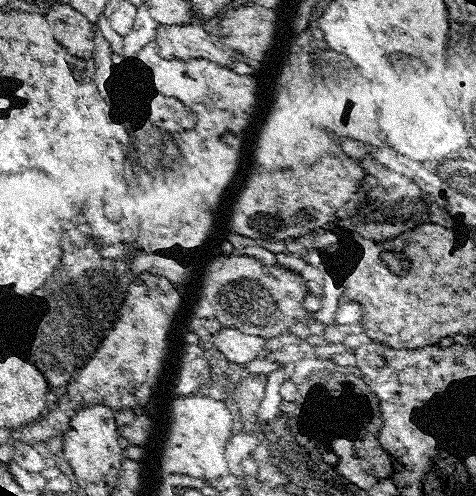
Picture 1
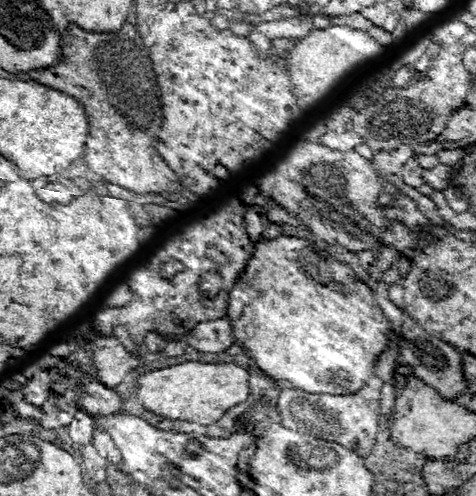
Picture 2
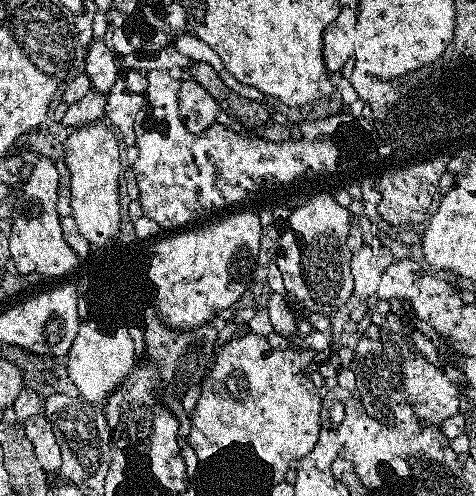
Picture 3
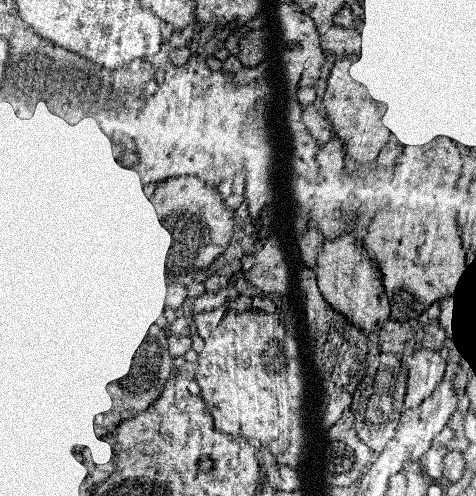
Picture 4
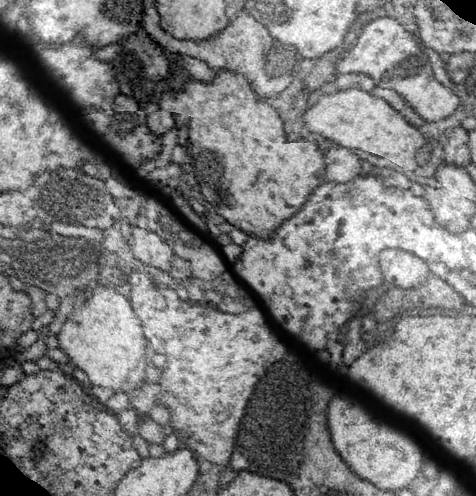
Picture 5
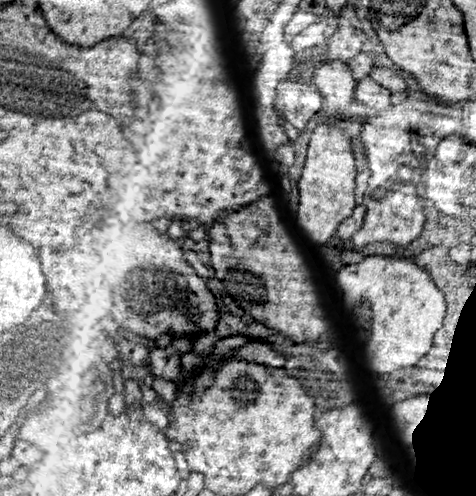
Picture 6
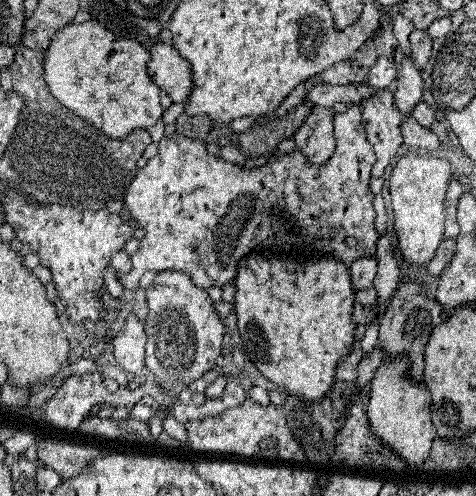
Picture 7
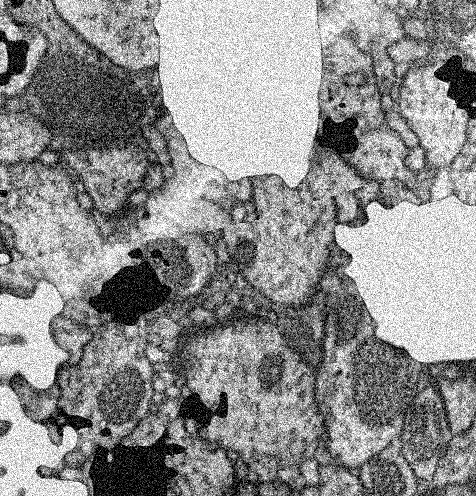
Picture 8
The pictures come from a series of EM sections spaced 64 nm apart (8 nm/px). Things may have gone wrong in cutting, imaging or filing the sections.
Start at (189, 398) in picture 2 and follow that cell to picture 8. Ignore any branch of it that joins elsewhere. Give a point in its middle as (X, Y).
(433, 99)

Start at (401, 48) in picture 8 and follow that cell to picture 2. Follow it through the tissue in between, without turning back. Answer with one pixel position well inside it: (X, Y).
(106, 445)

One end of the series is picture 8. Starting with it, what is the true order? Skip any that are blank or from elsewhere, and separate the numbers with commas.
8, 4, 7, 3, 1, 5, 6, 2

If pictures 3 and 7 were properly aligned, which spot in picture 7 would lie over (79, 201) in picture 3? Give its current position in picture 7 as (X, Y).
(432, 227)

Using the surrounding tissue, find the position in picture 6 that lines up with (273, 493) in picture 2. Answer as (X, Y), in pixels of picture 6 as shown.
(405, 275)

